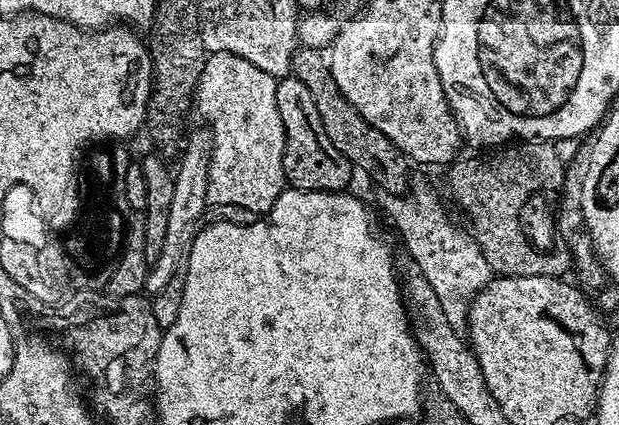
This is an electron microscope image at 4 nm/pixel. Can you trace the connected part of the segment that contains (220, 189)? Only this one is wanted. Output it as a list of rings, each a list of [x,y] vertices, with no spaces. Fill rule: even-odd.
[[[210,53],[206,56],[203,75],[199,75],[199,83],[197,84],[197,92],[195,94],[195,113],[198,113],[206,121],[202,122],[213,135],[213,150],[209,159],[209,178],[207,179],[207,199],[210,206],[234,205],[235,207],[247,207],[254,215],[265,215],[268,214],[269,210],[272,209],[279,199],[282,189],[286,188],[285,168],[283,167],[283,159],[285,158],[285,128],[283,127],[283,119],[279,115],[279,107],[275,103],[277,82],[278,78],[267,75],[267,71],[259,71],[259,67],[255,67],[255,63],[247,63],[247,59],[243,59],[239,55]]]

